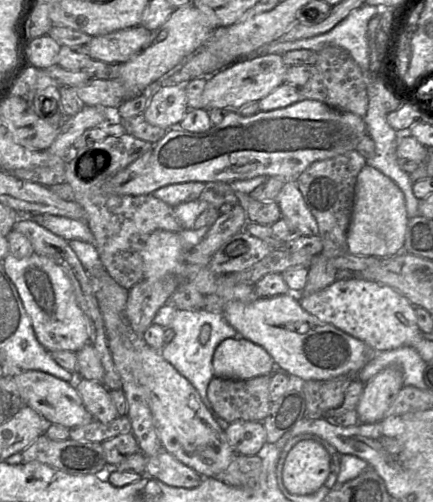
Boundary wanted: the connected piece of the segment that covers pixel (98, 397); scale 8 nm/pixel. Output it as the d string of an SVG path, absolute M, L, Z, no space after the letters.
M76 377L75 389L94 420L109 423L119 416L109 390L101 383Z

